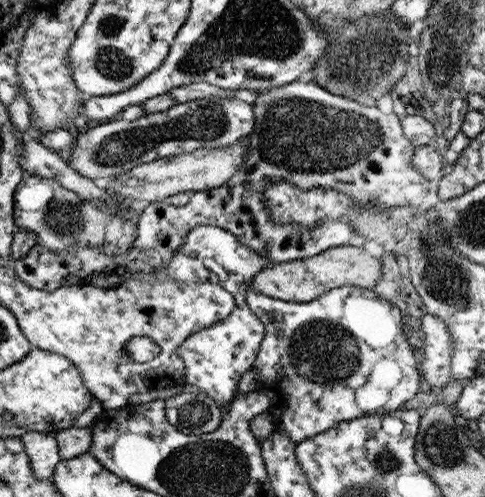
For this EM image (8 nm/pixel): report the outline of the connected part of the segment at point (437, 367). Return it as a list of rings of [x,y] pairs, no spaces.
[[[424,313],[420,324],[424,332],[422,356],[423,380],[438,390],[451,380],[452,332],[437,316]]]

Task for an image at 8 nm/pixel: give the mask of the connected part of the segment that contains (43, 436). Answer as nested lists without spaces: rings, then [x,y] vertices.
[[[58,429],[30,431],[21,436],[26,455],[30,457],[32,473],[38,479],[51,479],[55,466],[61,461],[56,434]]]

